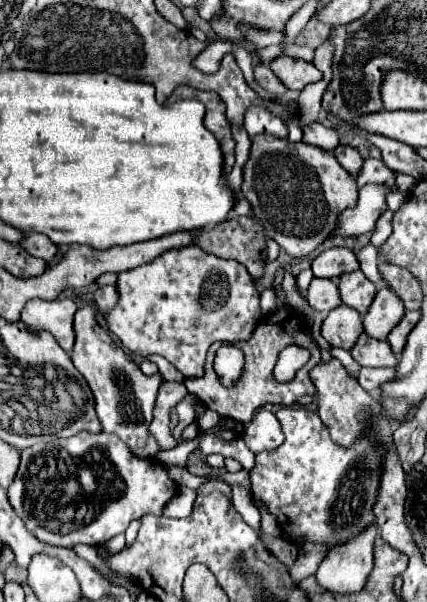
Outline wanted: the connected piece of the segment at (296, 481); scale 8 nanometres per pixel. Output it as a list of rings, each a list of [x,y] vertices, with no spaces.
[[[284,407],[276,417],[286,439],[278,449],[256,455],[250,477],[254,495],[276,515],[286,537],[292,541],[304,537],[336,545],[374,523],[372,505],[380,481],[380,449],[368,439],[360,439],[354,447],[342,449],[330,439],[318,413],[308,409]]]

